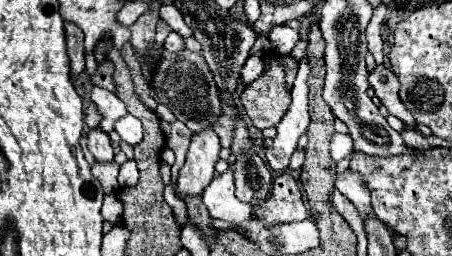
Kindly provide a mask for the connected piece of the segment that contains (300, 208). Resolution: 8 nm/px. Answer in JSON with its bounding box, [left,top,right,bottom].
[254,173,308,226]

